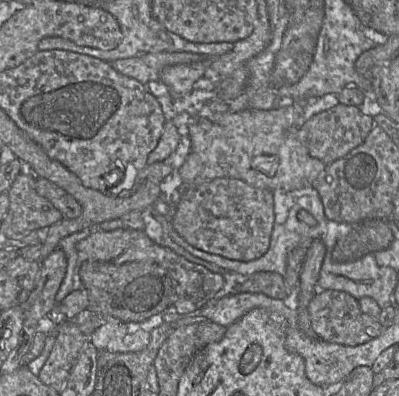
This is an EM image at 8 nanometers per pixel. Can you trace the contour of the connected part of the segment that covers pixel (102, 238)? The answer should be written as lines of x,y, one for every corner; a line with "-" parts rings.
128,227
112,231
95,229
76,244
79,255
76,265
80,268
85,260
111,262
129,247
139,233
140,231

